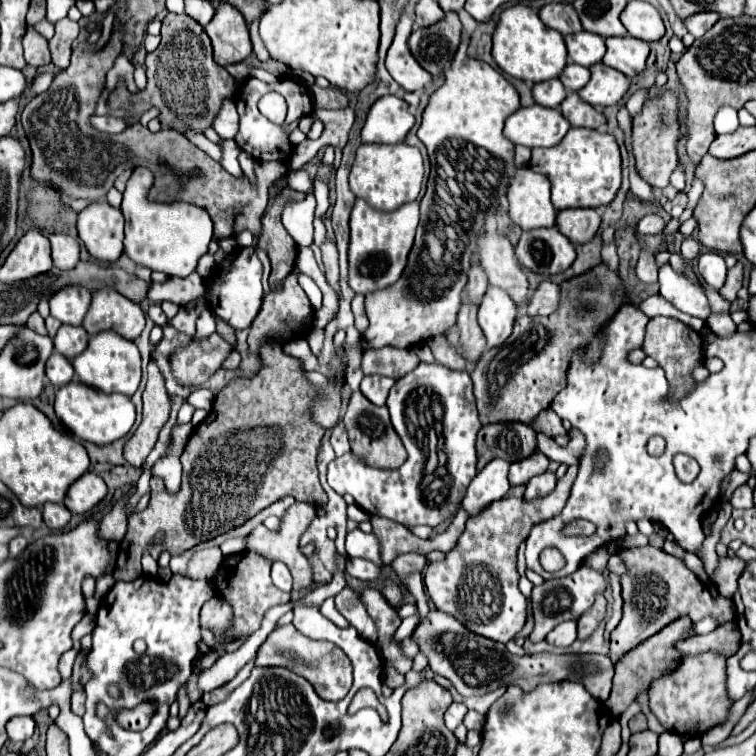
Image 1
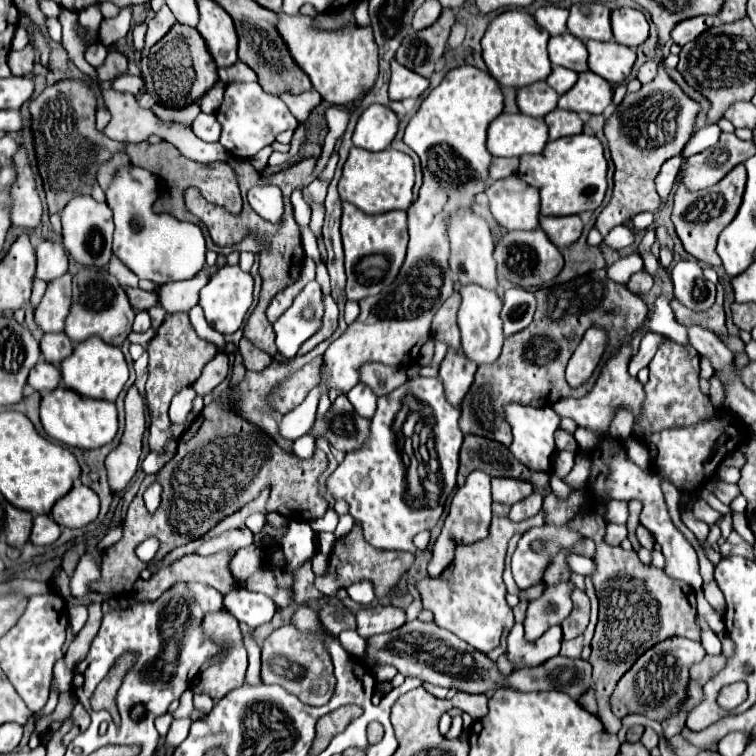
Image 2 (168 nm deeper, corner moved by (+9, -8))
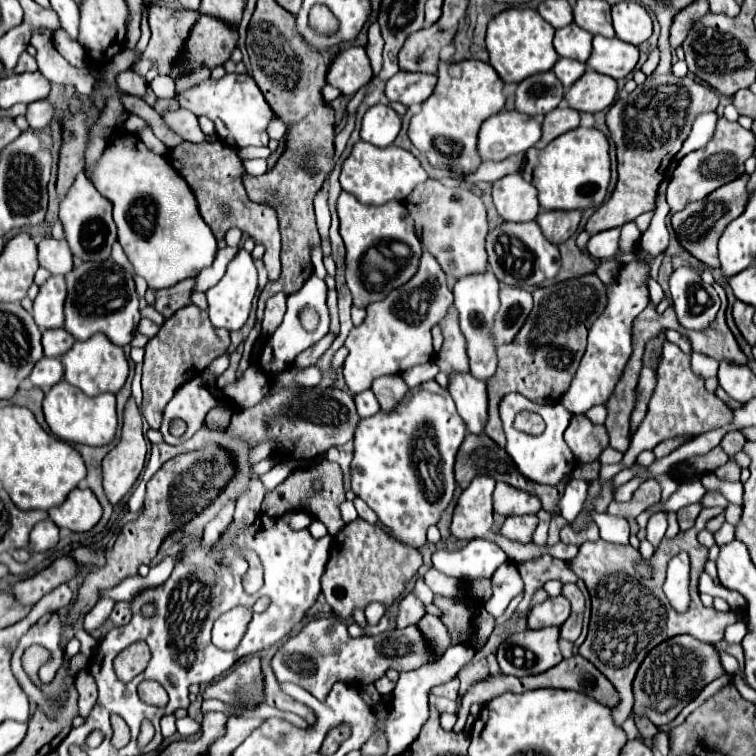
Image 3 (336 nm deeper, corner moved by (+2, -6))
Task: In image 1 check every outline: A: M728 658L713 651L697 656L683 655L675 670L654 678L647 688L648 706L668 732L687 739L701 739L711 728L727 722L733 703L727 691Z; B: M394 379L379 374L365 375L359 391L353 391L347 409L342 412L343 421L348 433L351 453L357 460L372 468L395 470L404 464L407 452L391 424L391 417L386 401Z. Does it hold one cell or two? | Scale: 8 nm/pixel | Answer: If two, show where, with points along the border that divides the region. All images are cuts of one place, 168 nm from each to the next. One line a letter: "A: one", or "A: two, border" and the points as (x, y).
A: one
B: two, border (358, 391), (372, 403), (385, 405)

